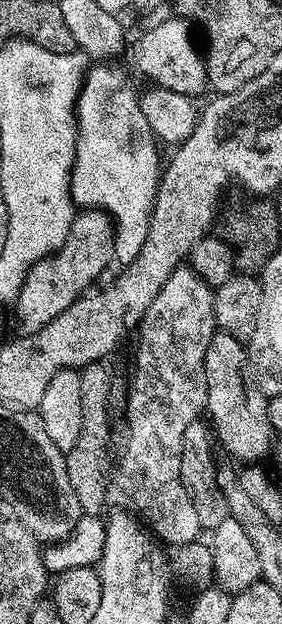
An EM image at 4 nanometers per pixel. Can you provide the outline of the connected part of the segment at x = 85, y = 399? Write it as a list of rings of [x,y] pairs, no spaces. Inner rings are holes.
[[[99,362],[90,364],[80,371],[80,403],[82,422],[80,422],[80,439],[72,450],[65,453],[68,477],[80,500],[83,513],[88,516],[98,516],[101,508],[106,504],[106,471],[111,471],[112,456],[110,460],[110,391],[114,388],[114,376],[110,373],[109,363]]]

